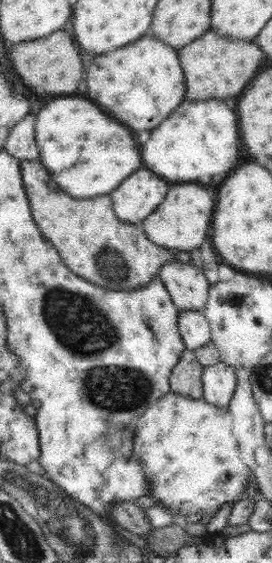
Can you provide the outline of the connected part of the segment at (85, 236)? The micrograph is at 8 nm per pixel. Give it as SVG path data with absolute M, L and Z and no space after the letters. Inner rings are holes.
M39 159L35 161L21 161L20 168L24 188L31 205L31 213L37 227L45 236L45 239L48 239L55 246L63 263L73 273L77 273L79 277L83 277L83 279L87 279L87 281L91 281L95 285L101 285L105 289L131 291L151 283L153 278L159 275L160 269L166 263L176 261L175 250L155 245L145 235L145 232L139 225L121 221L115 215L109 194L81 199L71 197L55 183L55 180L49 175L49 172L43 167Z

